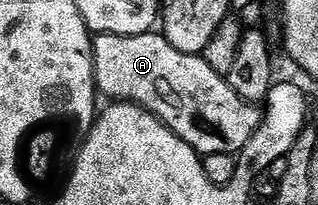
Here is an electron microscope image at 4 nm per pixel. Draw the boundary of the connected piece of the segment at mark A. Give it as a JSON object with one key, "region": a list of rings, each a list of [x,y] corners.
{"region":[[[149,32],[146,34],[96,34],[92,40],[92,55],[94,56],[94,72],[96,73],[96,88],[101,95],[104,94],[108,100],[123,100],[128,104],[135,104],[144,107],[152,114],[156,115],[164,125],[168,126],[174,131],[174,133],[182,140],[186,140],[186,144],[190,144],[196,149],[197,154],[201,156],[214,154],[214,153],[226,153],[233,156],[239,155],[243,150],[244,145],[252,139],[254,132],[262,124],[262,110],[259,105],[246,101],[245,98],[240,98],[238,92],[234,92],[234,88],[228,83],[227,77],[223,74],[219,74],[210,68],[210,64],[203,56],[199,54],[187,54],[182,52],[178,48],[174,48],[174,44],[170,44],[168,39],[164,37],[160,32]]]}

